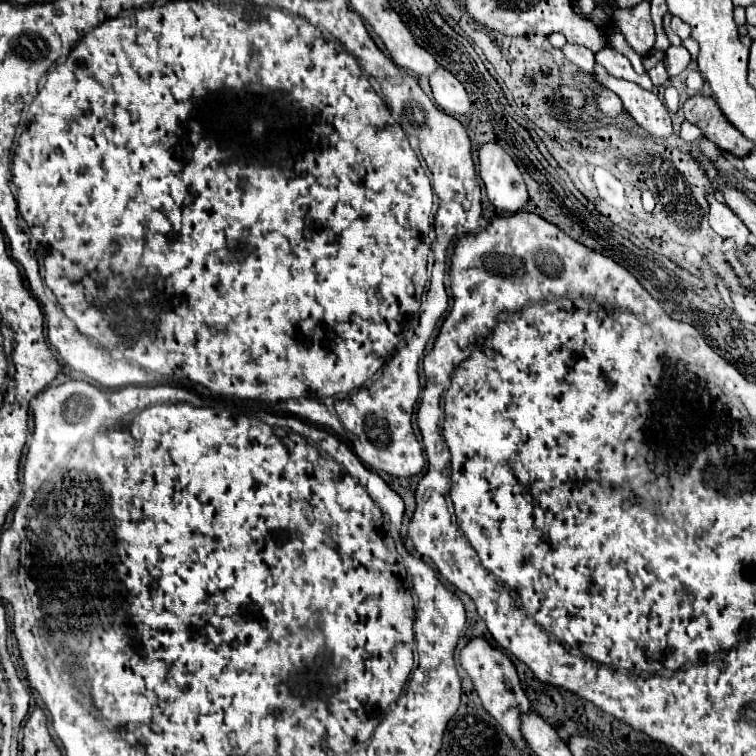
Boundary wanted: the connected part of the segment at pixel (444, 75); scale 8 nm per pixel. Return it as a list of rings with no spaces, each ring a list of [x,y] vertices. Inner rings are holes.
[[[440,67],[434,75],[430,75],[430,87],[432,87],[436,105],[448,115],[468,115],[470,113],[468,93],[450,71]]]

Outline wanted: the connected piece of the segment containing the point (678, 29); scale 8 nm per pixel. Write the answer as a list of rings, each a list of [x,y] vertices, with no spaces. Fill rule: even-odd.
[[[672,17],[670,29],[672,29],[680,39],[688,39],[688,37],[690,37],[690,27],[688,27],[682,19],[678,19],[678,17]]]

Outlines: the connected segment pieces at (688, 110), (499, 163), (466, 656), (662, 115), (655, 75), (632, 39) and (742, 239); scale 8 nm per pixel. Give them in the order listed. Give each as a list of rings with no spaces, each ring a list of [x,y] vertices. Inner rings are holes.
[[[694,95],[684,103],[682,109],[684,117],[696,127],[700,127],[702,133],[710,137],[710,141],[714,141],[722,151],[728,151],[736,157],[744,157],[754,149],[754,145],[750,145],[750,141],[746,141],[746,137],[738,133],[738,129],[726,125],[726,117],[718,113],[718,105],[714,105],[712,97]]]
[[[486,143],[480,147],[480,177],[490,203],[500,213],[518,213],[528,203],[524,179],[500,145]]]
[[[476,637],[462,649],[460,663],[466,669],[468,677],[472,679],[474,689],[482,701],[482,707],[498,721],[498,725],[504,729],[504,733],[512,739],[514,747],[520,753],[526,753],[528,743],[520,731],[520,719],[530,713],[530,701],[520,685],[520,679],[516,675],[516,667],[512,665],[512,661],[502,651],[494,649],[486,639]]]
[[[598,63],[594,67],[594,73],[598,81],[602,81],[602,85],[606,85],[610,91],[614,91],[620,97],[624,109],[634,117],[634,121],[646,133],[650,133],[654,139],[668,139],[674,133],[670,113],[654,93],[644,91],[636,83],[610,77],[604,71],[604,67],[600,67]]]
[[[660,61],[658,65],[654,65],[654,67],[648,71],[648,75],[650,75],[650,79],[652,79],[652,83],[654,83],[654,85],[664,85],[664,83],[668,83],[666,67],[664,67],[664,63],[662,63],[662,61]]]
[[[642,1],[632,9],[614,9],[614,21],[626,37],[628,45],[638,55],[648,55],[654,49],[654,25],[650,19],[650,3]]]
[[[710,195],[710,225],[712,229],[724,237],[724,239],[734,239],[738,249],[746,251],[746,247],[750,247],[750,231],[746,229],[746,225],[724,205],[718,201],[718,197]]]

